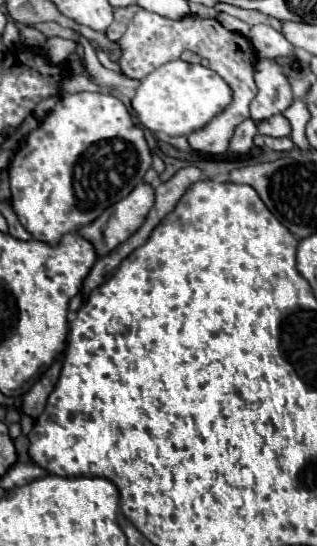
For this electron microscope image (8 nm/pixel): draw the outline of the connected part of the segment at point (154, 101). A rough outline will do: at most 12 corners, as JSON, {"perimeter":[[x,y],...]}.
{"perimeter":[[205,65],[147,75],[131,105],[149,131],[189,135],[231,103]]}

